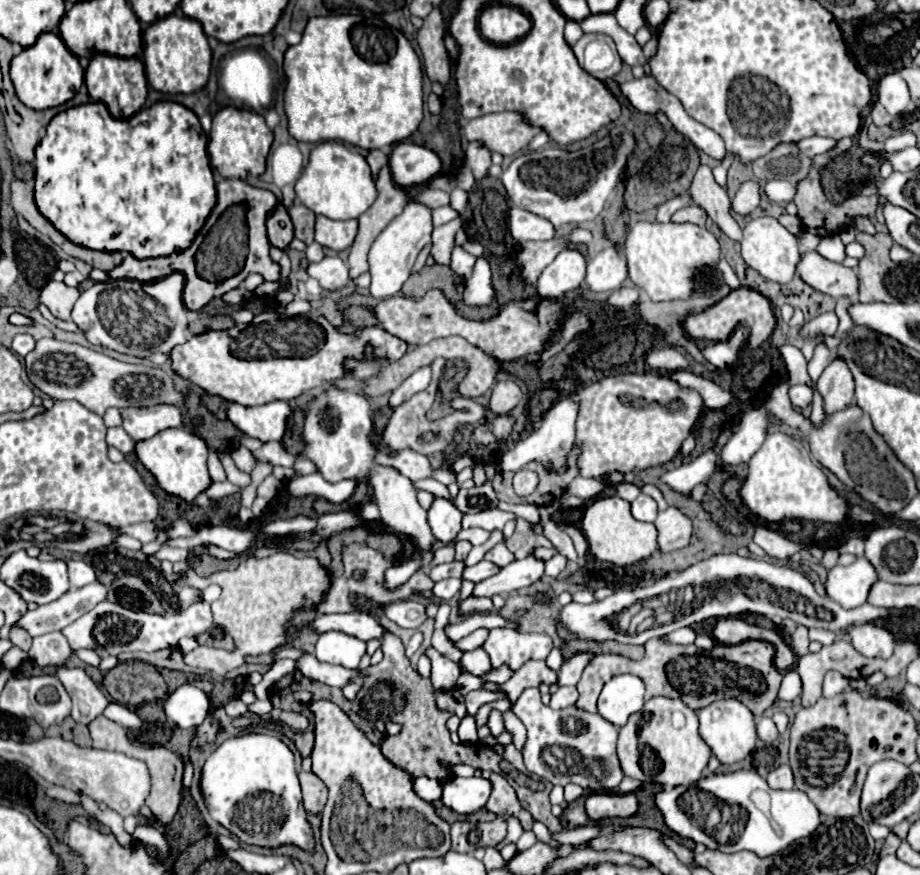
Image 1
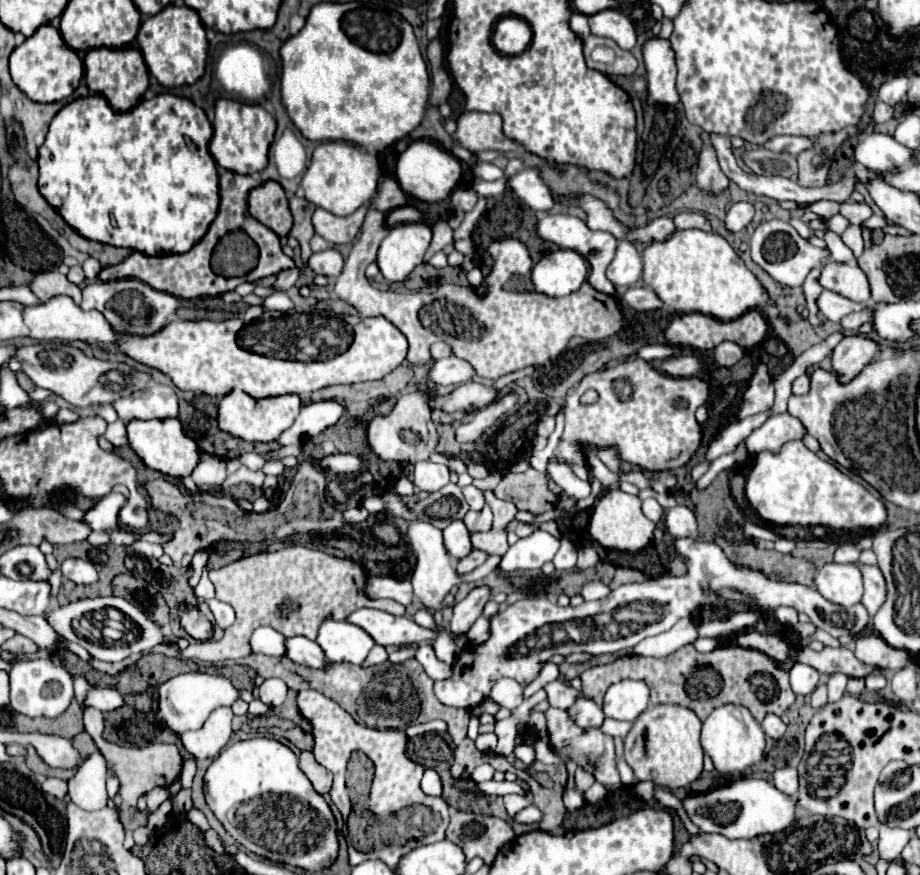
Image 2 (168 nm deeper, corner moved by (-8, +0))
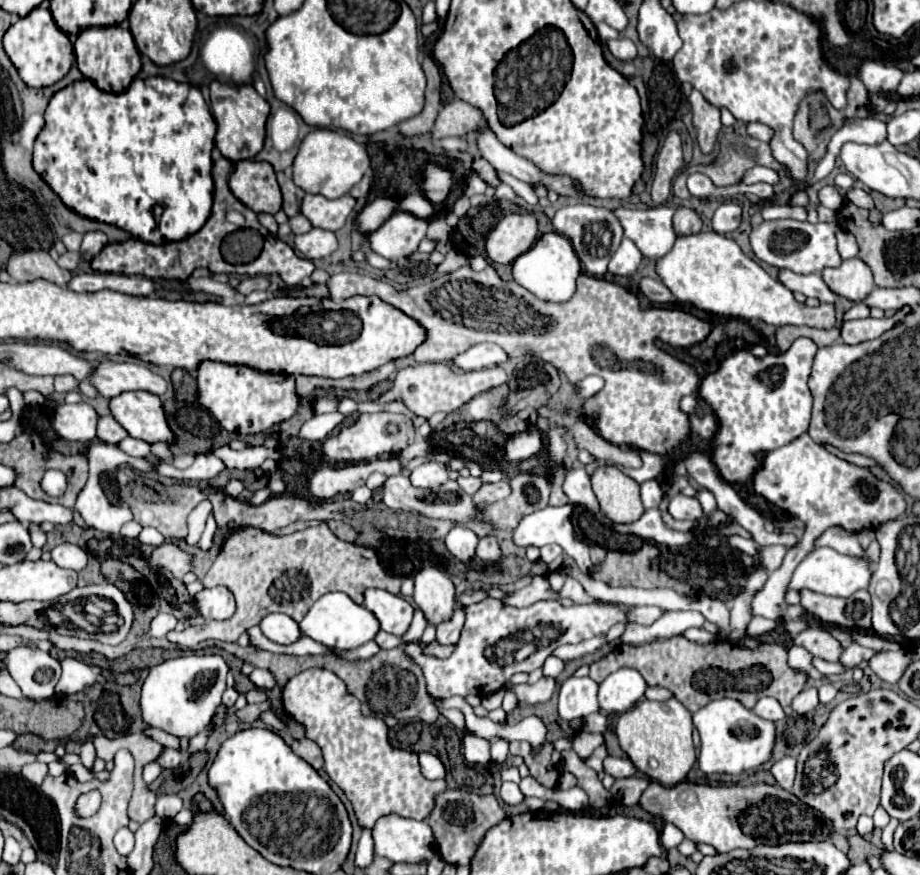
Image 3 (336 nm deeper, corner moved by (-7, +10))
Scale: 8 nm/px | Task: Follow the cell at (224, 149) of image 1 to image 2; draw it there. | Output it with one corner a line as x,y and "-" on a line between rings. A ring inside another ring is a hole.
218,99
212,127
214,135
210,141
210,153
220,167
240,175
254,175
266,167
268,147
274,141
276,133
276,121
268,111
262,109
262,105
246,105
232,99

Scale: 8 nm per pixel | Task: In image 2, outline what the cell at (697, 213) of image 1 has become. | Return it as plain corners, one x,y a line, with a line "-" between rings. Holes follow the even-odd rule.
678,213
674,217
676,229
702,229
702,231
712,231
710,221
702,213

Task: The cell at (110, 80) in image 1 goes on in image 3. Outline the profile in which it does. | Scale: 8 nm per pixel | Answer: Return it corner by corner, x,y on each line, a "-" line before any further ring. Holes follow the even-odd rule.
121,25
89,27
81,31
75,41
75,61
79,71
87,79
91,79
101,91
107,91
107,93
123,93
141,69
141,57
139,57
139,51
135,49
131,31

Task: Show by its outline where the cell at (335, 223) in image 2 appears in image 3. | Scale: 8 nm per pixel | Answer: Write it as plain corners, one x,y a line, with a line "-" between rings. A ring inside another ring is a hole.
307,193
301,203
301,213
311,221
313,227
337,231
345,225
353,207
355,207
355,199
351,195
343,195
337,199
325,199
323,195

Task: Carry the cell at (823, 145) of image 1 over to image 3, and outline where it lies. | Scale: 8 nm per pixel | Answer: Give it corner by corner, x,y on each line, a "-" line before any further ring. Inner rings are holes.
749,123
747,125
747,133
759,141
769,141
771,139
771,129
767,129
767,125
763,123

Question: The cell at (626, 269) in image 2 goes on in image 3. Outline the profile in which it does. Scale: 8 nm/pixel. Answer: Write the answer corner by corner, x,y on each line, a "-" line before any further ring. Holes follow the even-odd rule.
623,239
619,249
615,251
615,255
609,261
609,271
613,275
633,275
637,271
637,267
641,265
643,255
639,253
637,245
631,239

